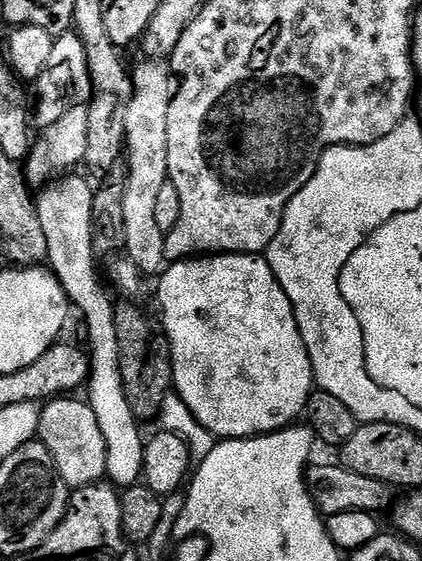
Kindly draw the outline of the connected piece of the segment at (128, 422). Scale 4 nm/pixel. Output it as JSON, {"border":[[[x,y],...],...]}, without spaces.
{"border":[[[76,172],[57,177],[39,191],[36,198],[38,220],[42,220],[42,233],[46,235],[47,265],[60,281],[68,301],[81,310],[88,329],[87,349],[90,351],[90,373],[86,383],[86,401],[98,419],[98,428],[106,436],[106,475],[109,483],[124,488],[129,485],[128,474],[139,475],[144,468],[144,443],[140,438],[138,419],[126,404],[124,381],[120,371],[118,332],[114,301],[104,292],[96,276],[98,251],[92,247],[92,192],[93,183],[79,178]]]}

